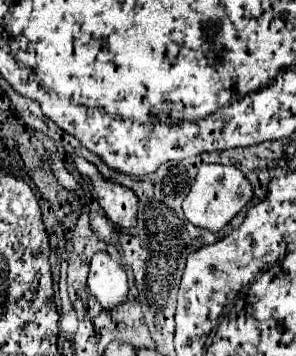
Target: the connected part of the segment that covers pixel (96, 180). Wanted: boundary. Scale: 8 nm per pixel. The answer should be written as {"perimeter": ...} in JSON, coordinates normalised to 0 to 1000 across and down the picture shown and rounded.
{"perimeter":[[[257,435],[250,463],[277,497],[297,497],[311,508],[311,525],[324,537],[324,565],[351,587],[358,610],[399,638],[453,638],[466,598],[466,553],[453,548],[453,537],[351,508],[331,475],[311,458],[297,458],[284,441]]]}

